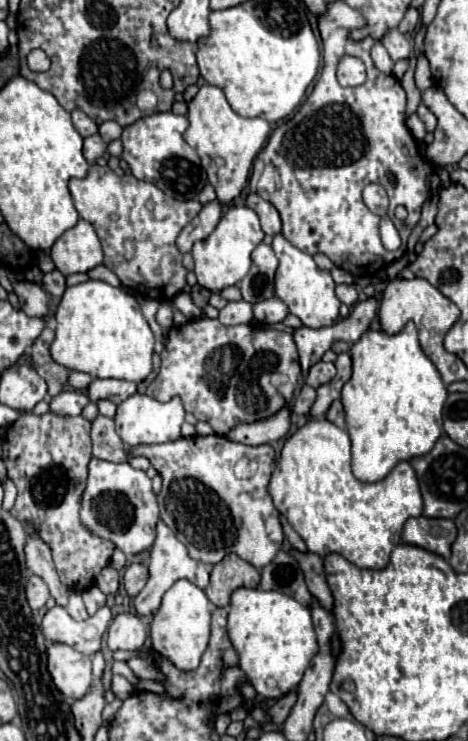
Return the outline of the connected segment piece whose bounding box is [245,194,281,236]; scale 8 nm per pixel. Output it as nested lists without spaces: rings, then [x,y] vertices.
[[[249,194],[245,204],[259,216],[261,228],[265,234],[275,236],[281,232],[281,218],[279,218],[279,212],[273,208],[273,204],[263,200],[259,194]]]

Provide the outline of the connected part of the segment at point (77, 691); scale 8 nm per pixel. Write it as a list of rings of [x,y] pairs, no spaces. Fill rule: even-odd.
[[[49,644],[47,654],[47,668],[55,686],[67,698],[83,698],[91,686],[91,658],[65,644]]]

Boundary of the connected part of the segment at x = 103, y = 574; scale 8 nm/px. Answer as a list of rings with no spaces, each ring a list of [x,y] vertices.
[[[105,566],[105,568],[95,576],[95,586],[97,586],[103,594],[107,594],[107,596],[117,594],[117,590],[119,590],[119,574],[117,574],[117,570],[111,568],[111,566]]]

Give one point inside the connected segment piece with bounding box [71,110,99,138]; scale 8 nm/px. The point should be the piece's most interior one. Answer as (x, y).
(85, 126)

